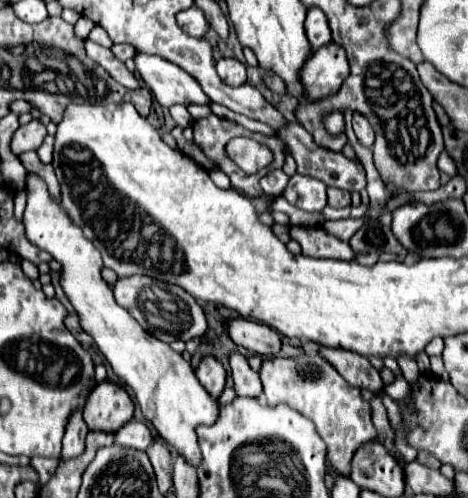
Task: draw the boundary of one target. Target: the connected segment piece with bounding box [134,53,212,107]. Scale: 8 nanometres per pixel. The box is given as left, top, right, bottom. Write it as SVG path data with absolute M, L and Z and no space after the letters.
M136 53L134 63L136 71L142 75L144 83L148 85L148 89L162 107L172 107L176 103L212 105L212 99L204 95L202 87L198 87L198 81L186 71L182 71L178 65L158 55L146 53Z

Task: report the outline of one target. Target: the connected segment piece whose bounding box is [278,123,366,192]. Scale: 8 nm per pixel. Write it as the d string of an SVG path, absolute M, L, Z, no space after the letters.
M288 123L282 131L278 131L280 139L290 147L296 165L298 165L298 173L300 175L308 175L308 177L316 177L320 181L324 181L328 187L335 187L349 192L365 189L366 187L366 169L360 163L360 159L348 159L342 153L330 151L326 147L320 147L314 143L314 137L300 127L300 123Z

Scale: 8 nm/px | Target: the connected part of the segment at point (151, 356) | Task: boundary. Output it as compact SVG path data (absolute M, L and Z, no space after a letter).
M26 173L26 211L24 211L24 229L26 229L26 237L30 243L34 243L36 247L48 251L52 255L52 259L56 259L62 269L60 269L60 285L68 297L68 301L72 303L82 329L92 335L96 347L100 349L100 353L108 359L110 367L114 369L114 373L134 391L140 409L144 413L144 417L154 425L154 429L158 431L160 437L164 437L168 441L170 447L174 447L180 455L186 457L188 463L192 463L194 467L200 461L200 449L196 443L196 427L198 425L212 425L218 417L218 403L206 393L206 389L200 385L200 381L194 375L194 369L190 367L188 361L184 361L184 357L176 351L172 351L166 343L162 343L160 339L156 339L154 335L150 335L148 331L144 331L142 327L138 327L138 321L116 303L110 285L104 281L102 277L102 257L100 251L94 247L94 243L90 243L90 239L86 239L82 235L82 229L70 219L68 211L62 207L60 201L54 201L48 185L42 177L34 175L34 173Z

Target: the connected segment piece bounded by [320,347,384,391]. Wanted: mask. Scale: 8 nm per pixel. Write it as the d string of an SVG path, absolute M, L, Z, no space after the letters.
M322 347L320 355L336 367L336 371L354 387L380 391L384 387L380 373L370 365L370 361L358 353L342 351L342 349L328 349Z

